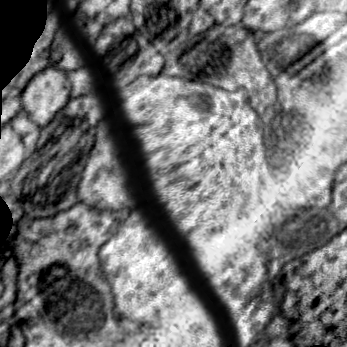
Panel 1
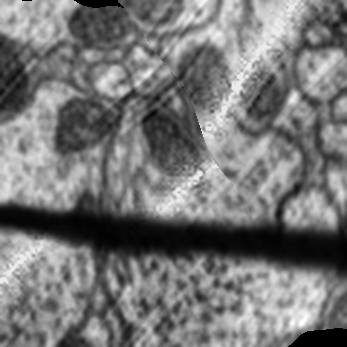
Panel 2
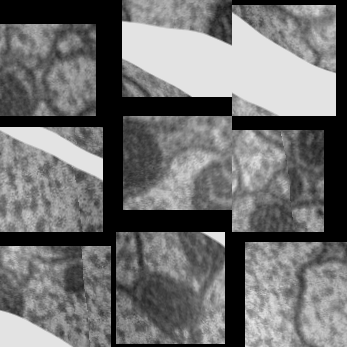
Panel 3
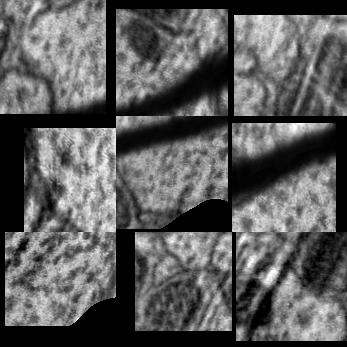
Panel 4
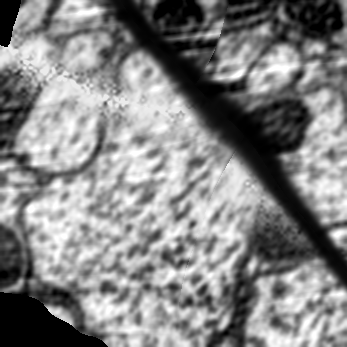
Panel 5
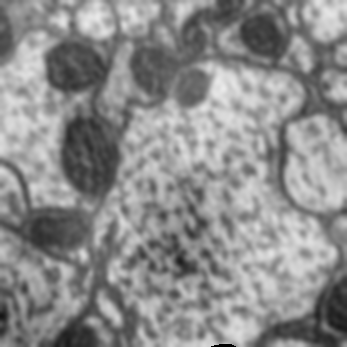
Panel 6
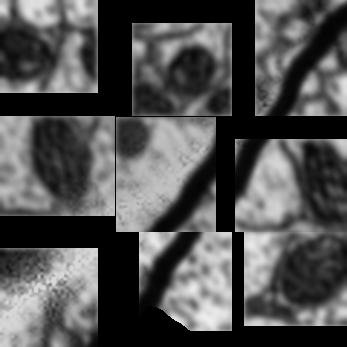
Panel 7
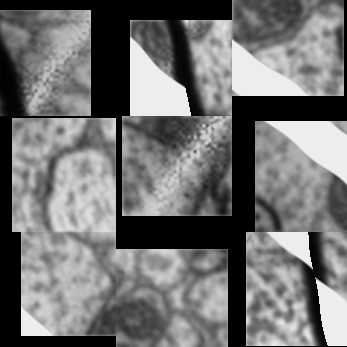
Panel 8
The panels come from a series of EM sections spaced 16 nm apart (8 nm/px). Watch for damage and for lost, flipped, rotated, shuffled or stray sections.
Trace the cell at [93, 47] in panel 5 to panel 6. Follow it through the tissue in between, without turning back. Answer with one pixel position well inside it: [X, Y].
[340, 88]

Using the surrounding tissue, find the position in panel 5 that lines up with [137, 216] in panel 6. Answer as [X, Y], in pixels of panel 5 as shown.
[217, 253]

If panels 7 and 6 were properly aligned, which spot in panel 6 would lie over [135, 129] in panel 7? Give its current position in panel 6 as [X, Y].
[197, 79]

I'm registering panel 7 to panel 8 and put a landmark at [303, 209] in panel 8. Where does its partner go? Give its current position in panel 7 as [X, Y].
[13, 174]

